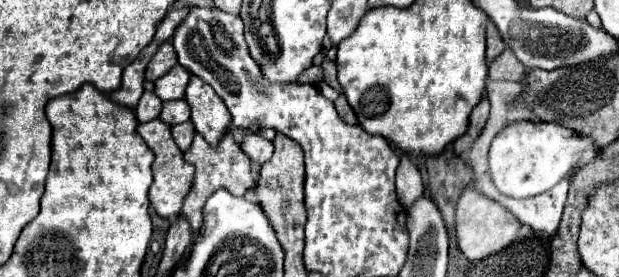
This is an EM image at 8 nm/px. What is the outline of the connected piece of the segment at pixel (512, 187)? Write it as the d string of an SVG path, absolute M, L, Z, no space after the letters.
M513 122L509 124L491 144L489 150L489 172L501 194L513 198L537 196L553 184L569 178L573 170L579 170L601 156L601 148L589 140L589 136L579 136L579 132L567 130L549 122Z

